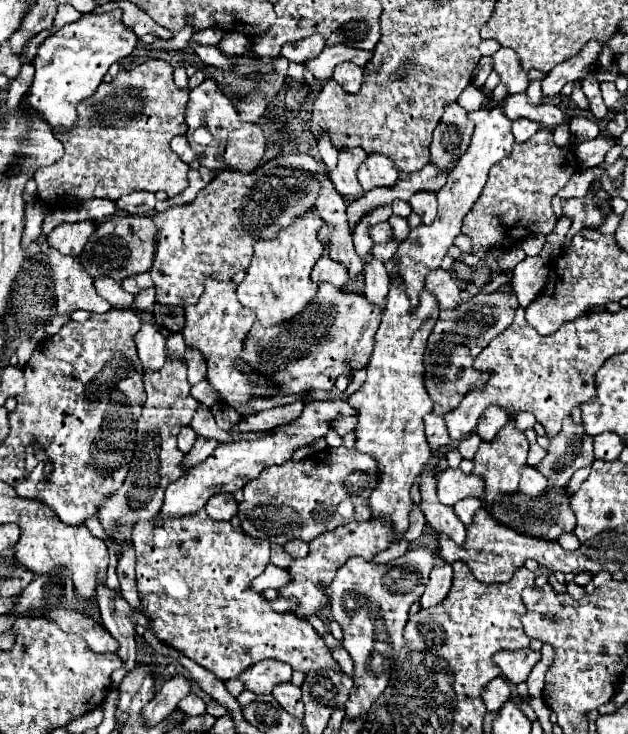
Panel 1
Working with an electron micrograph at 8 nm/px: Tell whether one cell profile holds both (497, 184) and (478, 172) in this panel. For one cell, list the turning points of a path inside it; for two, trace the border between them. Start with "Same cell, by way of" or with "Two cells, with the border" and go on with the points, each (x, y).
Two cells, with the border (468, 213), (478, 201), (486, 185), (490, 168), (494, 164), (501, 162), (502, 158), (507, 158), (512, 153), (513, 147)

